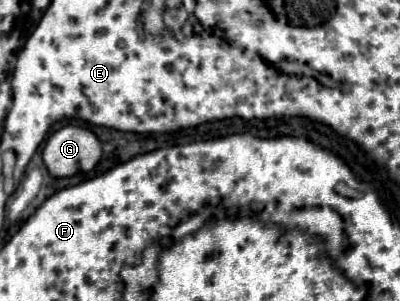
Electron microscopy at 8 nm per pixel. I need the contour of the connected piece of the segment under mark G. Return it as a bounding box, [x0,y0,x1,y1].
[43,125,101,177]

